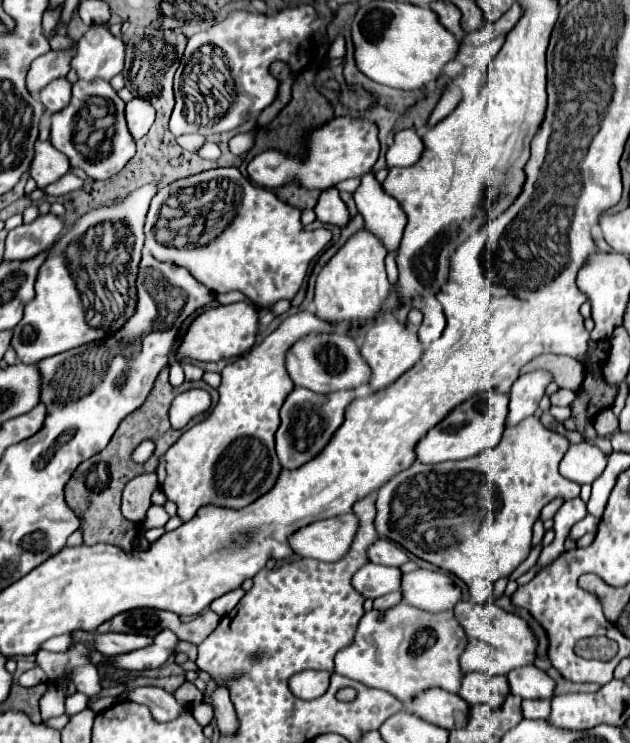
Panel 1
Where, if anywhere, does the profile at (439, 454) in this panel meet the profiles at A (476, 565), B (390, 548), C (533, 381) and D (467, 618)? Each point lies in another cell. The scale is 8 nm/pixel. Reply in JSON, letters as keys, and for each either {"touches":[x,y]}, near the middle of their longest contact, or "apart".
{"A":{"touches":[463,458]},"B":"apart","C":{"touches":[507,410]},"D":"apart"}

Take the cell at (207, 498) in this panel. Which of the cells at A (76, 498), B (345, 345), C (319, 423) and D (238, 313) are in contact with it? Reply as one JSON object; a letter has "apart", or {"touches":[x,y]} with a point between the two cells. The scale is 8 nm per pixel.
{"A":{"touches":[189,428]},"B":{"touches":[300,339]},"C":{"touches":[278,427]},"D":{"touches":[246,351]}}

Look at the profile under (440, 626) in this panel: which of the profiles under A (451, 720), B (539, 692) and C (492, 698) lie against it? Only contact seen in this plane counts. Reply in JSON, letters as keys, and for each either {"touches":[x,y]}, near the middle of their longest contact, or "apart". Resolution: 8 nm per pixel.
{"A":{"touches":[431,688]},"B":"apart","C":{"touches":[460,683]}}

